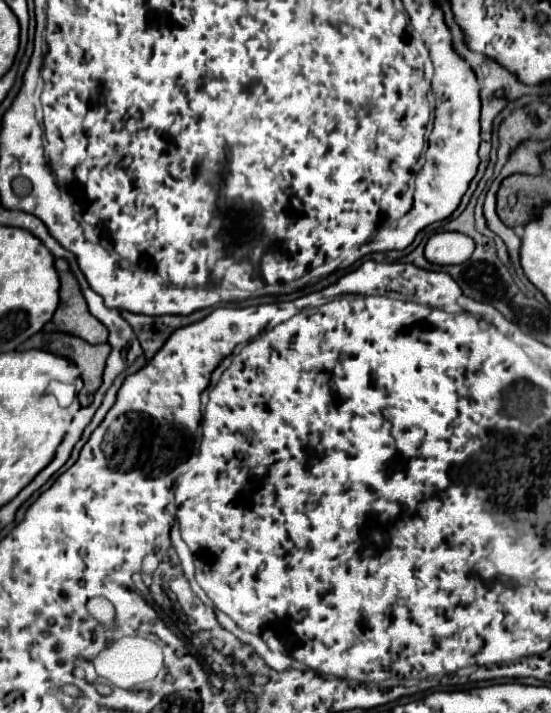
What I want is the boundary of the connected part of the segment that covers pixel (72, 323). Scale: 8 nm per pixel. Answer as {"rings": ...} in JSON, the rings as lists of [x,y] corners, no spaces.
{"rings":[[[64,258],[56,260],[56,270],[60,274],[60,306],[44,330],[68,332],[84,338],[90,344],[106,342],[108,328],[104,328],[102,322],[90,314],[80,284]]]}

